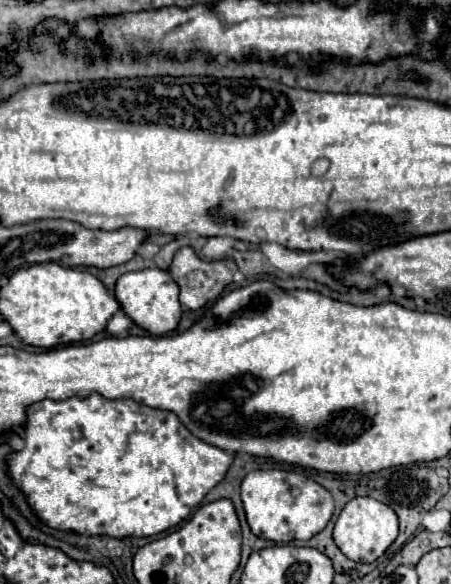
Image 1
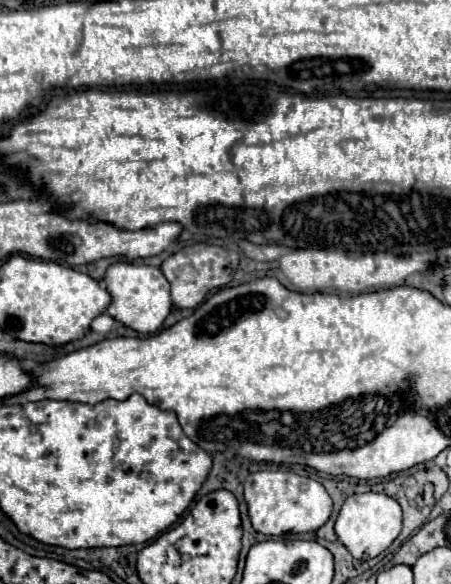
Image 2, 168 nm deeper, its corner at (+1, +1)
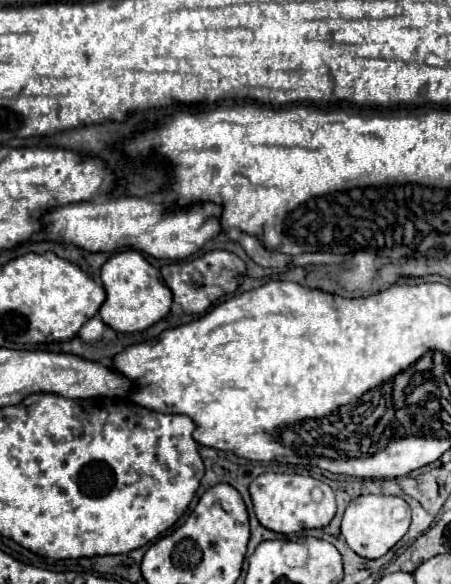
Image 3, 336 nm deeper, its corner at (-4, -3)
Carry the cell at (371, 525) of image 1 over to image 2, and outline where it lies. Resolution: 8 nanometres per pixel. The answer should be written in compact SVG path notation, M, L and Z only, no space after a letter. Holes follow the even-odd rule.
M362 493L362 495L352 495L344 501L334 531L342 545L356 557L356 559L372 559L380 555L400 533L402 527L402 509L398 501L394 501L388 495L382 493Z

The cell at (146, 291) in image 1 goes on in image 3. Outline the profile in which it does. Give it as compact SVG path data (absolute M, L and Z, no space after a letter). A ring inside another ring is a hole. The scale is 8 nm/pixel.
M133 249L113 255L101 267L101 281L107 291L107 299L99 309L99 315L111 329L119 333L135 333L149 329L151 325L167 317L173 303L173 295L169 287L161 281L159 269L155 269L139 251Z

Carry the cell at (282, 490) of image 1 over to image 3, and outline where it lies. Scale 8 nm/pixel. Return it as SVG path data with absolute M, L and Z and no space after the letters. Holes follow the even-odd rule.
M263 473L251 483L249 491L259 523L273 533L291 535L303 529L321 529L329 525L335 515L335 495L331 487L308 474Z

